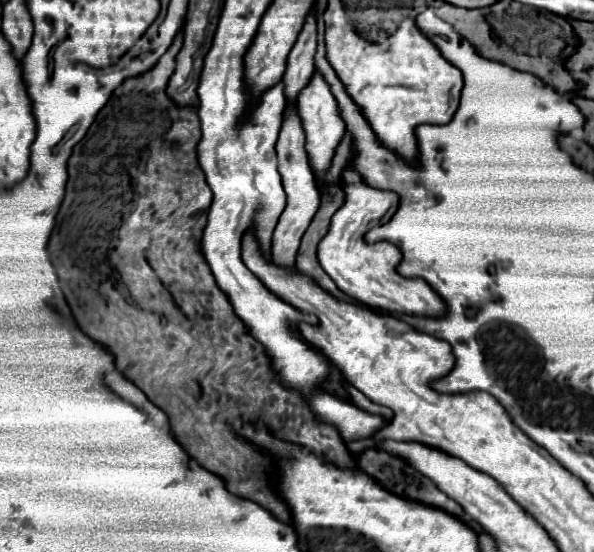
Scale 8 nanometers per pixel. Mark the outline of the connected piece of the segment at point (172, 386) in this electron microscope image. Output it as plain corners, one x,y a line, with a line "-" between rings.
182,31
178,33
178,37
174,39
172,47
166,51
166,55
162,55
162,59
158,61
158,65
154,69
150,69
144,75
126,79
112,95
112,99
106,103
106,107
98,113
96,121
92,123
92,127
88,129
86,137
74,147
74,153
68,161
68,181
66,181
66,195
64,201
60,205
60,211
56,215
56,227
52,229
50,241
48,241
48,253
50,253
50,261
56,267
56,273
60,277
60,287
62,293
66,295
66,301
78,321
78,327
96,343
100,343
102,347
106,347
112,355
114,355
114,365
116,369
128,379
132,381
136,387
140,387
146,397
160,407
172,425
172,431
176,435
176,439
180,441
180,445
188,451
188,455
192,459
196,459
204,469
212,471
214,475
222,477
228,491
248,499
248,501
256,501
258,505
262,505
266,511
274,513
274,517
278,517
280,521
286,521
292,525
292,513
286,505
286,501
278,495
276,489
276,479
274,479
274,471
276,471
276,457
258,447
256,443
252,443
250,439
246,439
242,435
242,431
238,429
238,425
256,425
260,429
268,429
268,433
280,441
286,443
294,443
294,445
304,445
306,449
310,449
312,453
316,453
318,457
322,457
326,463
338,465
338,469
350,469
350,465
354,463
348,449
344,447
338,431
334,429
334,425
318,421
314,417
314,413
310,411
310,405
306,405
306,399
302,397
302,393
294,393
294,389
286,389
286,385
282,385
282,381
278,381
278,373
274,373
274,369
270,369
270,357
266,357
266,353
262,353
262,345
258,345
258,341
254,341
254,337
250,337
250,333
246,333
246,325
242,325
242,321
238,321
238,315
234,313
234,307
230,307
230,301
226,301
224,293
216,287
214,275
210,273
210,267
206,265
202,251
200,251
200,237
206,225
206,215
208,215
208,207
212,203
212,191
204,179
204,173
198,165
198,153
196,153
196,145
200,141
200,121
194,109
180,109
176,103
172,103
166,95
166,83
174,71
174,57
182,47

